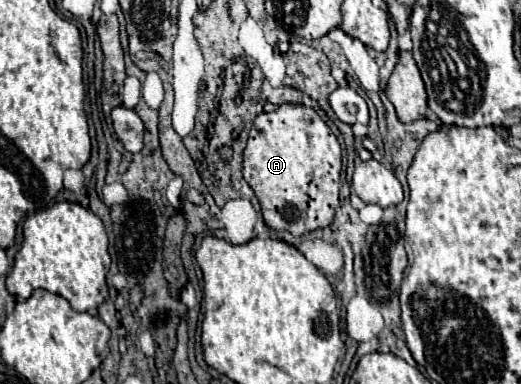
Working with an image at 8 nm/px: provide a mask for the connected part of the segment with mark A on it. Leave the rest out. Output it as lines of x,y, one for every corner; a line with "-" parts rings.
282,103
270,113
260,113
250,129
250,137
244,149
244,179
254,189
264,223
272,229
290,231
292,235
306,235
314,229
328,227
340,205
340,143
332,129
320,119
320,115
298,103

